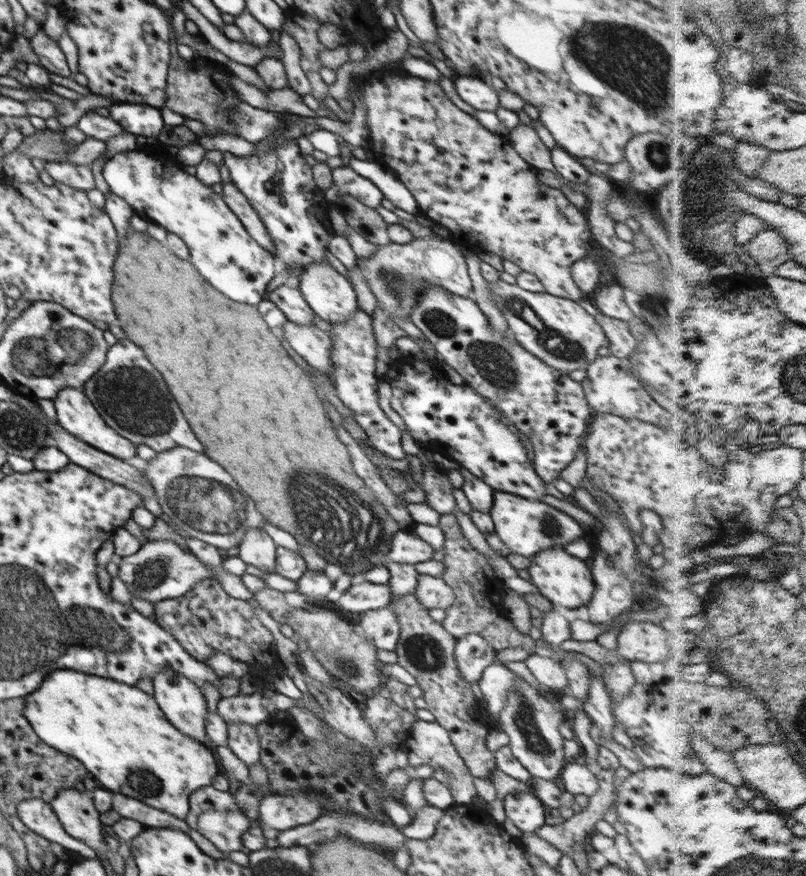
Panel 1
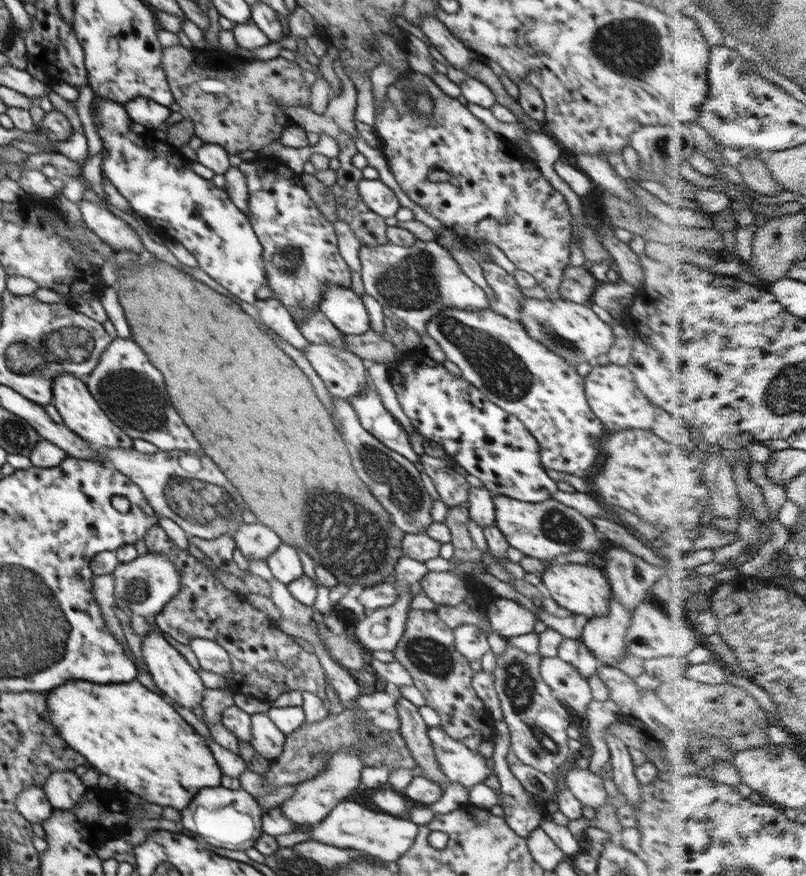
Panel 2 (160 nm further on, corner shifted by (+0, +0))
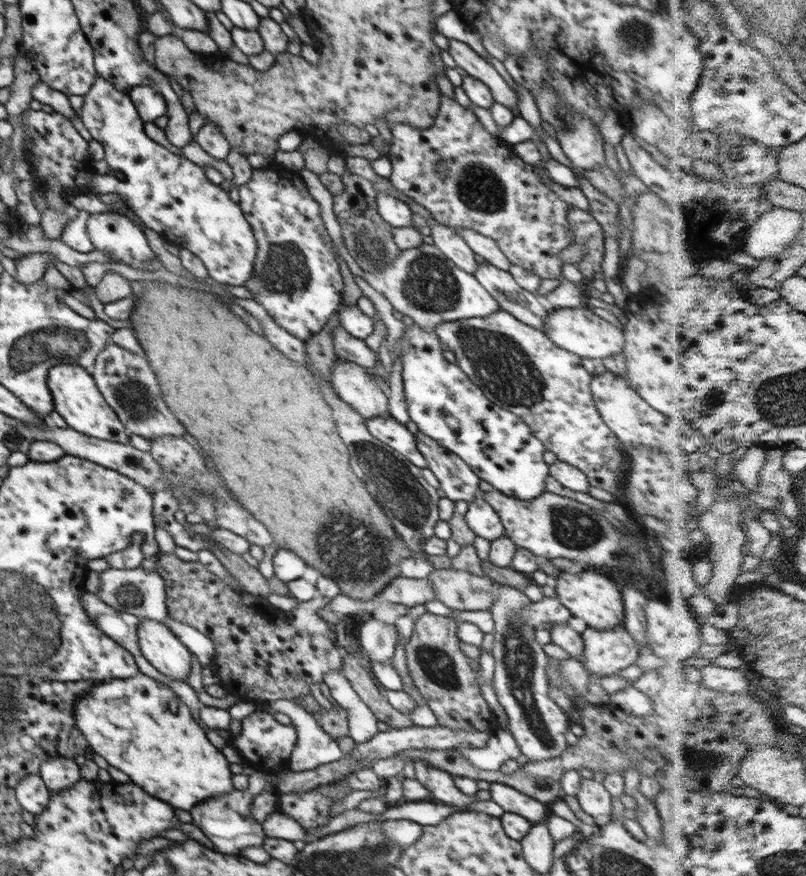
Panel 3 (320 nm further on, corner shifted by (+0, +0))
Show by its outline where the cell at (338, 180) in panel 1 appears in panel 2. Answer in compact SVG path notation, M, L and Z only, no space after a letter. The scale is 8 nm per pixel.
M362 178L362 181L358 183L358 192L363 202L383 219L395 216L396 211L400 208L400 202L394 192L379 179Z

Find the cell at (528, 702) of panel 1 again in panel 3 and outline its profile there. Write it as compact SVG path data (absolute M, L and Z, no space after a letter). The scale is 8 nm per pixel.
M498 585L497 597L491 609L494 619L494 646L491 650L495 662L493 684L498 702L508 716L507 728L530 761L543 761L559 757L569 744L566 732L571 721L566 713L551 699L552 686L547 679L548 656L543 645L534 638L535 628L524 624L518 613L532 605L526 594L508 585Z

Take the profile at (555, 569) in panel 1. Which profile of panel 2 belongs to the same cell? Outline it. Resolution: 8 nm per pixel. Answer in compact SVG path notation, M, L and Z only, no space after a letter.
M555 564L543 572L542 584L548 589L548 594L554 602L564 608L569 614L586 616L587 619L608 615L611 586L604 575L600 564L594 567L585 564Z

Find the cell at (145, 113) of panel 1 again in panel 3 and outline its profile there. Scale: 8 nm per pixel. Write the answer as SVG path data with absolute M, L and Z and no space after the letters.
M138 85L132 87L128 93L144 124L168 115L165 98L152 85Z

